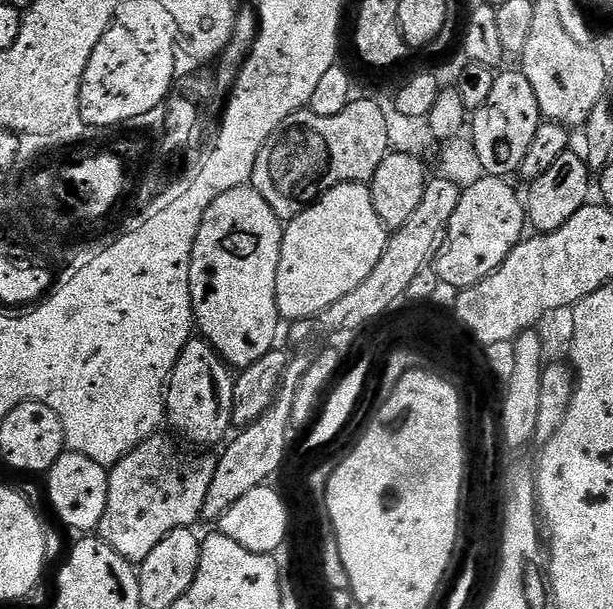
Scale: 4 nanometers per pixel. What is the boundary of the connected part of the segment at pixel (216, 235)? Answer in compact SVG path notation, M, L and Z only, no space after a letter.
M252 187L232 189L223 195L219 195L219 199L215 199L215 203L211 203L211 207L207 207L207 215L203 215L203 223L199 227L199 235L195 239L195 247L191 255L191 271L189 272L189 286L191 287L191 299L193 300L193 319L196 332L208 341L217 350L226 365L234 370L240 371L251 367L251 363L259 363L259 359L263 359L263 355L274 352L276 345L273 344L277 341L277 325L279 326L277 304L275 303L275 275L279 271L282 232L282 218L277 217L275 211L271 211L267 199L263 199L263 195L259 195L259 191Z

